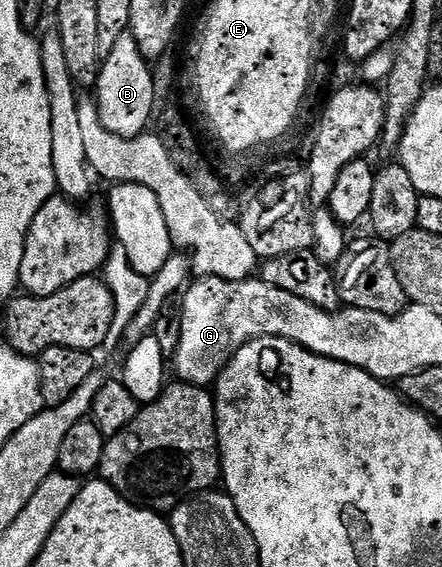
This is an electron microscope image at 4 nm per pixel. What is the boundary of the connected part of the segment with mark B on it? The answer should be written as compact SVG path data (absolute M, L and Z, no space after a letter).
M127 32L111 47L111 55L107 55L101 62L101 74L97 77L95 86L95 100L99 119L111 135L119 135L123 139L142 136L149 125L149 120L154 120L155 114L152 111L152 103L155 100L155 87L158 82L153 78L150 62L145 60L145 56L139 51L139 43L135 43L132 33Z

